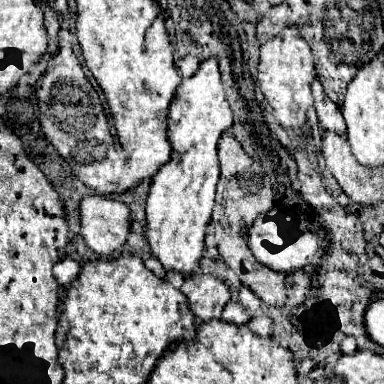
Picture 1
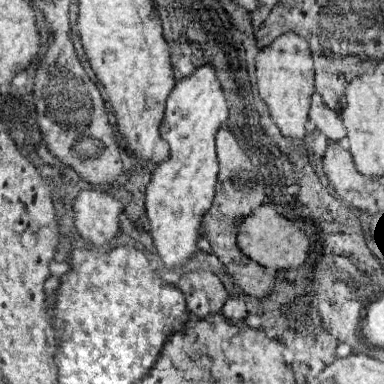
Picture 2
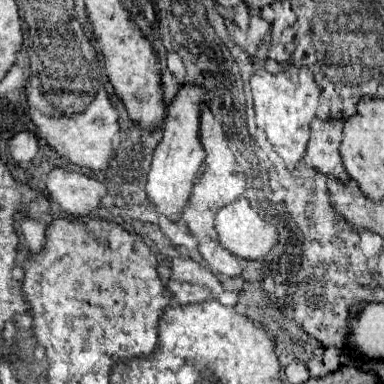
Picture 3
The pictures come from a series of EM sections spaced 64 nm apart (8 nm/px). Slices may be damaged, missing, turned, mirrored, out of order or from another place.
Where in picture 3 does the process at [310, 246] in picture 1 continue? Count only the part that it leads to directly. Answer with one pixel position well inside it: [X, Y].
[241, 229]

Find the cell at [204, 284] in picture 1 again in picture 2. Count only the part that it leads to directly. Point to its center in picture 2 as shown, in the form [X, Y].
[205, 295]

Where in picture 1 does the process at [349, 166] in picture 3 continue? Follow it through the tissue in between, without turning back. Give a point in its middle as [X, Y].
[373, 107]

